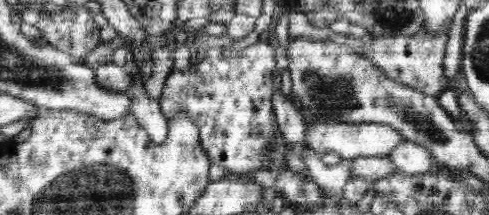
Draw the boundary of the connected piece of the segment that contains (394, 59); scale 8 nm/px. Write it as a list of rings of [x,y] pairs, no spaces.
[[[449,29],[439,34],[417,33],[415,36],[383,37],[367,35],[368,40],[365,53],[361,52],[370,63],[375,64],[387,77],[415,88],[425,94],[437,95],[449,88],[451,83],[443,76],[443,60],[447,45]]]

